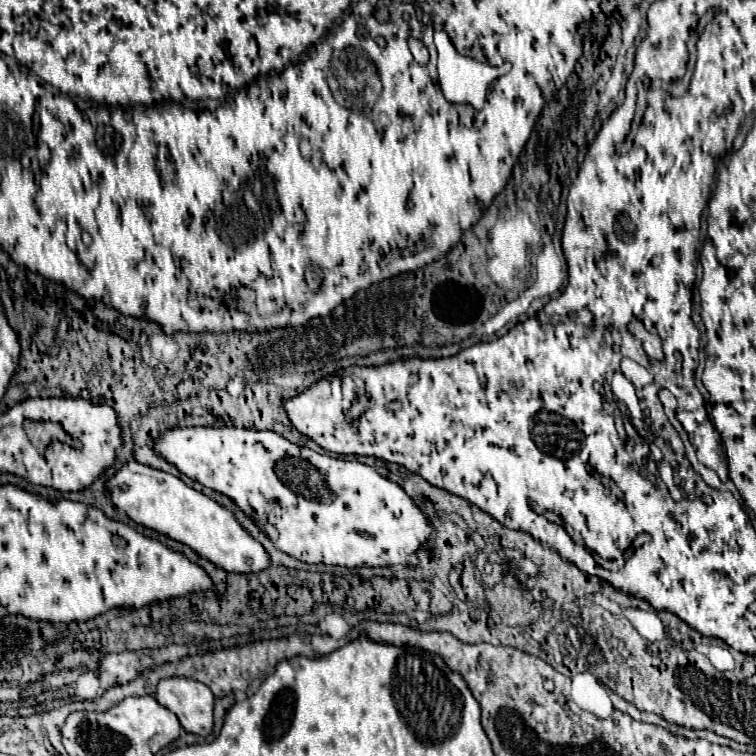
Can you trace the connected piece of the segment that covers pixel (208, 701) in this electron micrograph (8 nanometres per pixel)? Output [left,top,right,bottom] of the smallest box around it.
[156,678,214,736]

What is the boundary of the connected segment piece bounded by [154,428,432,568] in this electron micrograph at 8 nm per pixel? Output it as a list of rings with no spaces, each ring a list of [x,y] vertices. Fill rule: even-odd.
[[[168,428],[154,438],[154,452],[194,482],[234,500],[244,514],[254,514],[254,522],[268,532],[274,546],[300,562],[324,562],[346,568],[406,564],[412,562],[414,552],[432,532],[428,518],[410,496],[406,496],[396,482],[382,478],[374,468],[356,460],[334,458],[296,446],[270,430]]]

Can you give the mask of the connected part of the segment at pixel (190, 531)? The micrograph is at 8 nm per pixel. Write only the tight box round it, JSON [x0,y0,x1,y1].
[106,460,270,574]

